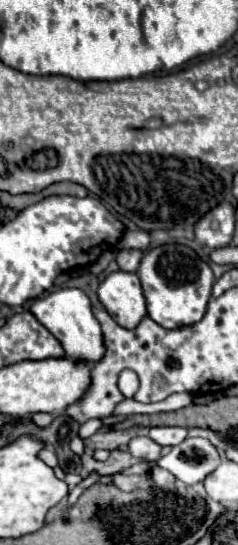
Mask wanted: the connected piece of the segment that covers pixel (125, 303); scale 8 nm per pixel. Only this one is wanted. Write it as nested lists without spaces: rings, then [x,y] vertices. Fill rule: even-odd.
[[[113,272],[99,284],[99,302],[123,328],[133,328],[147,316],[145,296],[135,272]]]

